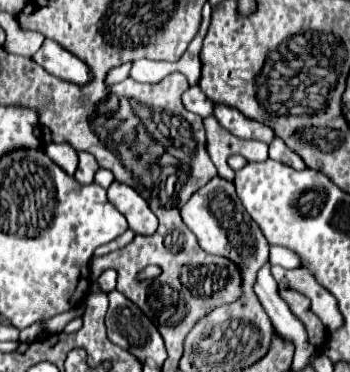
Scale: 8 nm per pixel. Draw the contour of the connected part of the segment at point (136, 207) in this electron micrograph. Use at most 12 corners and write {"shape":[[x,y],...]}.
{"shape":[[113,181],[109,201],[139,235],[153,235],[157,217],[129,185]]}

